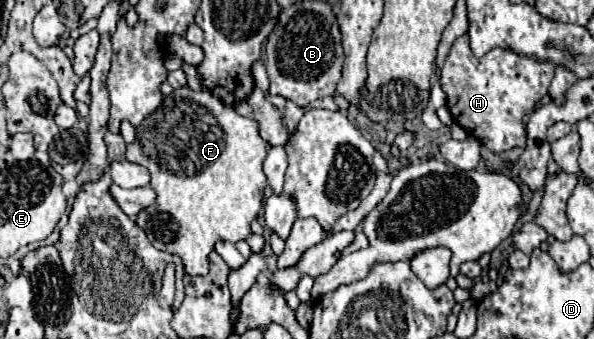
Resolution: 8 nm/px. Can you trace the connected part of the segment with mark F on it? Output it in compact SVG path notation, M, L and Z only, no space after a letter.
M189 86L173 90L173 94L165 96L161 106L137 126L135 142L127 144L127 160L149 168L151 188L157 192L157 208L141 210L137 214L137 226L143 228L155 248L177 254L183 260L185 274L205 274L209 270L207 254L217 240L235 244L251 234L249 224L261 210L267 184L261 170L267 148L269 144L257 132L257 122L239 116L235 108L221 104L211 92L195 92Z

